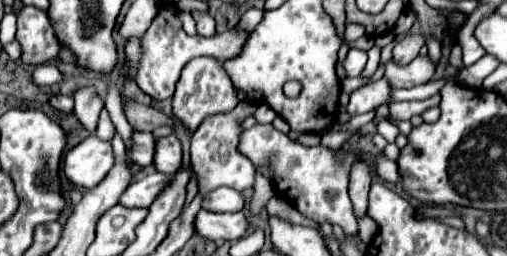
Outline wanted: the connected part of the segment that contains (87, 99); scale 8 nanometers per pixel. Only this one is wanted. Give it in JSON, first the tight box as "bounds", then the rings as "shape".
{"bounds":[74,87,104,133],"shape":[[[84,87],[84,89],[80,89],[74,95],[74,101],[76,101],[76,105],[74,105],[76,119],[82,123],[82,127],[86,131],[94,133],[96,131],[96,125],[98,125],[98,115],[100,115],[100,111],[104,107],[102,99],[94,93],[94,89]]]}

